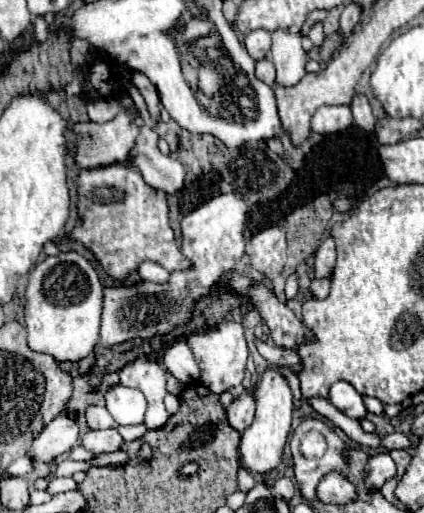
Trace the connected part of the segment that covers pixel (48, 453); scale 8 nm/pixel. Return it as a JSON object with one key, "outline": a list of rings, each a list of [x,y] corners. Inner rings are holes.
{"outline":[[[62,414],[54,418],[40,432],[40,436],[34,438],[26,456],[38,462],[50,462],[56,456],[70,452],[76,444],[78,444],[78,424],[76,420]]]}

